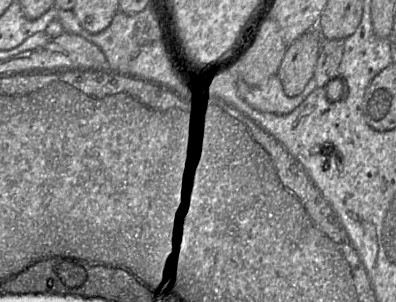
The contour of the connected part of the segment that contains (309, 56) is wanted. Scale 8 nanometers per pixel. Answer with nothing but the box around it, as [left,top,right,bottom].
[277,25,321,97]

